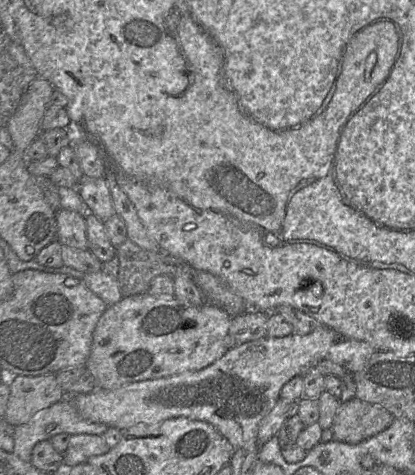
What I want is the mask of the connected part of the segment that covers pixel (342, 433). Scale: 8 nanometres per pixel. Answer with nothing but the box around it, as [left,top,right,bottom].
[331,397,394,444]

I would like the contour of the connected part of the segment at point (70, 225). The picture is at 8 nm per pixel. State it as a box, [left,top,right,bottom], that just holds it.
[56,208,88,249]

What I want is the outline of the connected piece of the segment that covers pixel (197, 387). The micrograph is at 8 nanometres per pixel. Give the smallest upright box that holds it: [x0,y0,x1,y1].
[71,326,340,452]

